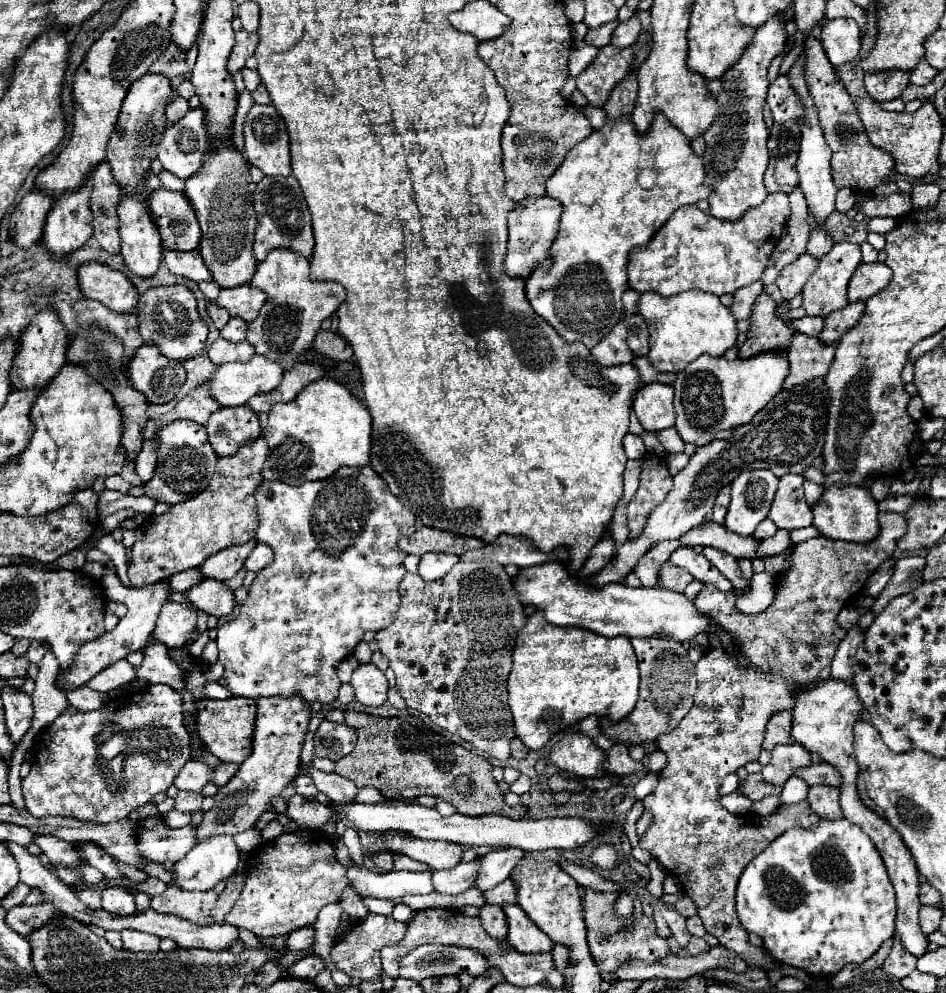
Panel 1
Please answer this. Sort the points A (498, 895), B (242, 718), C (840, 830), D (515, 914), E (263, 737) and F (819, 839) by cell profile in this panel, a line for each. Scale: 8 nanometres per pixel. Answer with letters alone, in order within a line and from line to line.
A
B
C F
D
E

